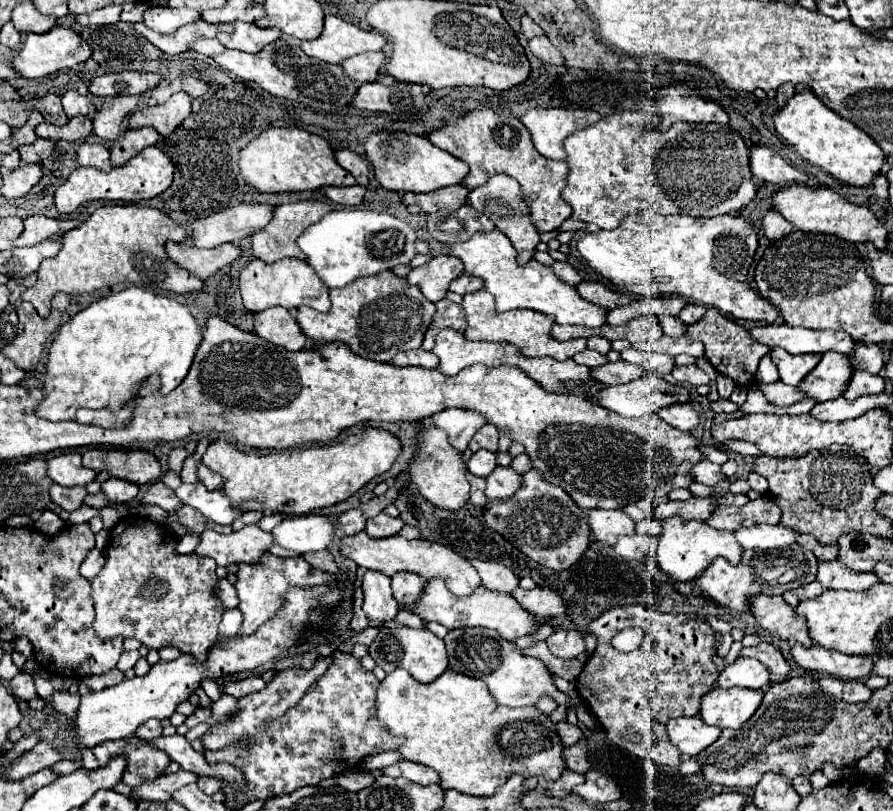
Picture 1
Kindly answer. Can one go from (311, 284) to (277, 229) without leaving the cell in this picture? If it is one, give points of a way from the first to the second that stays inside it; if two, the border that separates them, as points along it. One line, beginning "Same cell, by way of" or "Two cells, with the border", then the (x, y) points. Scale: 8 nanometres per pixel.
Two cells, with the border (253, 258), (260, 259), (269, 265), (273, 265), (273, 263), (286, 258), (306, 260)

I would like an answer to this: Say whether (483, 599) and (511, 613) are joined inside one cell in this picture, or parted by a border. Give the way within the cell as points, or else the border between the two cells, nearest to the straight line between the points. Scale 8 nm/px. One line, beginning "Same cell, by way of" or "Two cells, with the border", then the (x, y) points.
Same cell, by way of (497, 614)

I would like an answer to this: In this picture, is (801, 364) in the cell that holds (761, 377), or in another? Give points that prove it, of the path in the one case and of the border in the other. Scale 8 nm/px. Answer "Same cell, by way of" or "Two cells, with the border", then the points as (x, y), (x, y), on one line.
Two cells, with the border (770, 354), (773, 363), (777, 366), (779, 370), (780, 380)

